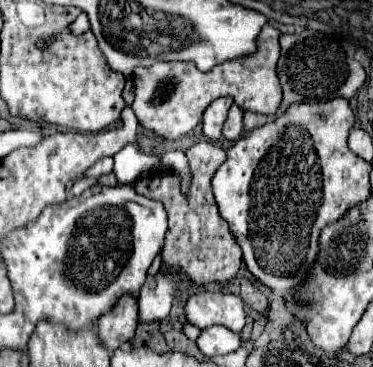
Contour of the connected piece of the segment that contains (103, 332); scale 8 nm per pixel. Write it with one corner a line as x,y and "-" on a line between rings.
124,295
112,309
112,313
102,315
102,319
96,323
98,339
108,351
120,349
124,341
130,341
134,337
138,325
138,303
134,297

